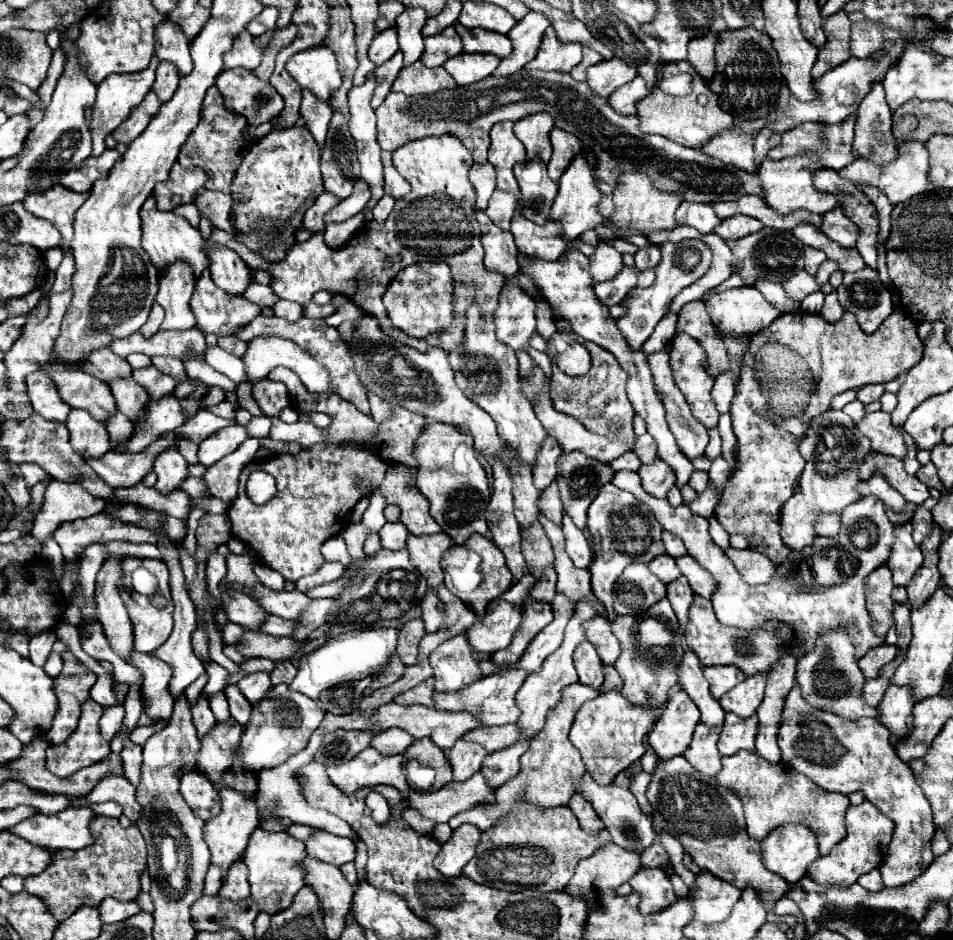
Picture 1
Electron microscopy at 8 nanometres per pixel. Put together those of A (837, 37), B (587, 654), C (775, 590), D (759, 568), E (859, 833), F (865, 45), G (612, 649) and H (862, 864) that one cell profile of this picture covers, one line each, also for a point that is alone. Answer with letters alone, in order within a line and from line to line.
A
B
C
D
E H
F
G

